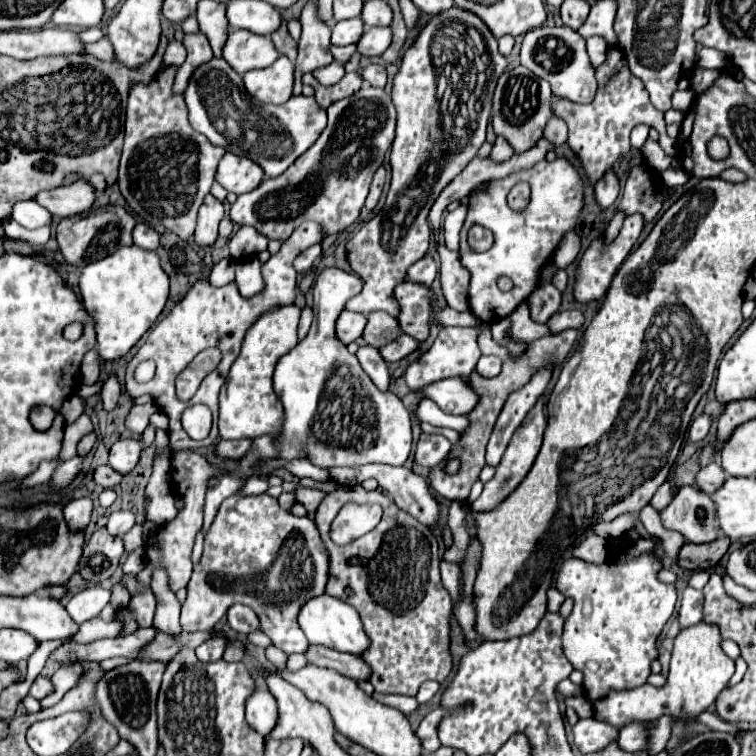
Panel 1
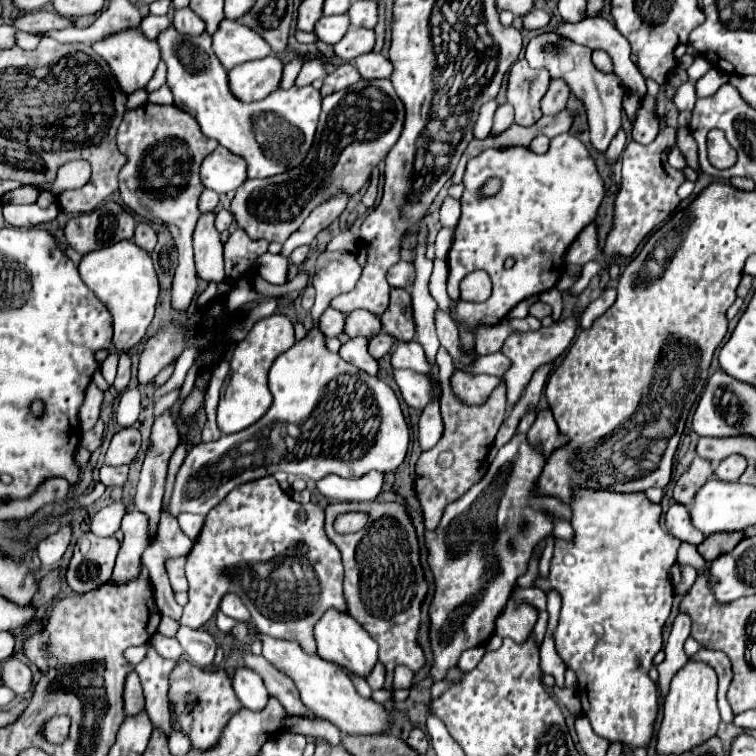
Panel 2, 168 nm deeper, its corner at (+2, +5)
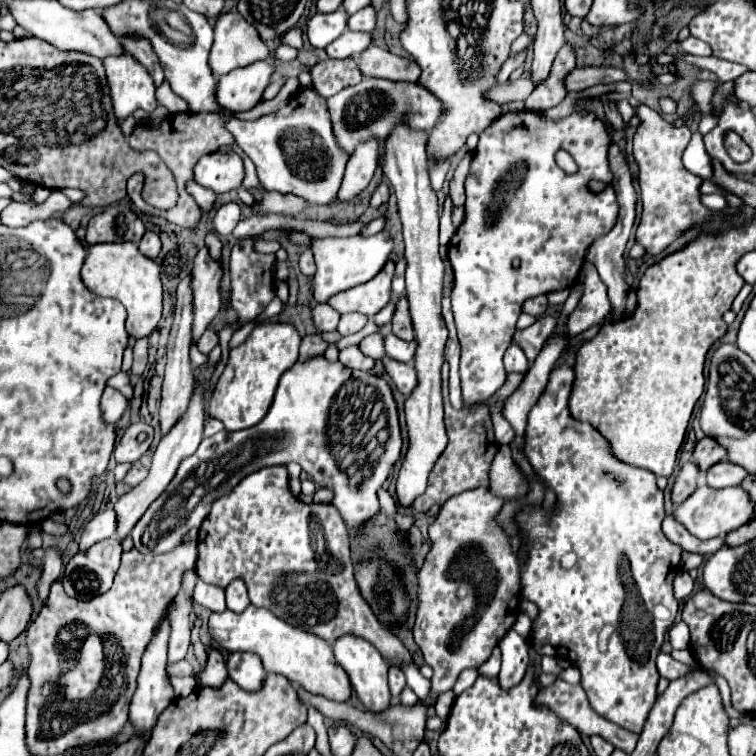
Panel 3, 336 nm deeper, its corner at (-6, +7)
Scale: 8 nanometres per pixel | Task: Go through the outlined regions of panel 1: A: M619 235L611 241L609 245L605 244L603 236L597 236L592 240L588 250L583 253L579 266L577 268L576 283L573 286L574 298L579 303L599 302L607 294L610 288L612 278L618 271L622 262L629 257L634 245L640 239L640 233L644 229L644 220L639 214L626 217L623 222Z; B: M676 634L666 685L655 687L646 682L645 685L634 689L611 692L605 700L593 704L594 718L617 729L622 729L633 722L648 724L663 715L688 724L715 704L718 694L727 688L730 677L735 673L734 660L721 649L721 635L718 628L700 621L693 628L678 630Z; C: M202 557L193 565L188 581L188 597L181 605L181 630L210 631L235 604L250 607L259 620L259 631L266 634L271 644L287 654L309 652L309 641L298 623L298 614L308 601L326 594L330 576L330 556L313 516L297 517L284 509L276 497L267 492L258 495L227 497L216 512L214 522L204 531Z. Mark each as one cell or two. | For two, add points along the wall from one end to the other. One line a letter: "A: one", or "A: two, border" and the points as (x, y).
A: one
B: one
C: one

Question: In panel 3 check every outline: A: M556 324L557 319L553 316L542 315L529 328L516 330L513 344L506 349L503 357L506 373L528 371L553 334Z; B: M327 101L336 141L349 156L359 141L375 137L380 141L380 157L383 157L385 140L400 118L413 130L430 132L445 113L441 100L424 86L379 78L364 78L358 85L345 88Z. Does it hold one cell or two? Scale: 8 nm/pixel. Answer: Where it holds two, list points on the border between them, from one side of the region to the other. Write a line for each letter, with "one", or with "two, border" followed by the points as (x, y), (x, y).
A: two, border (513, 343), (524, 353), (530, 365)
B: one

